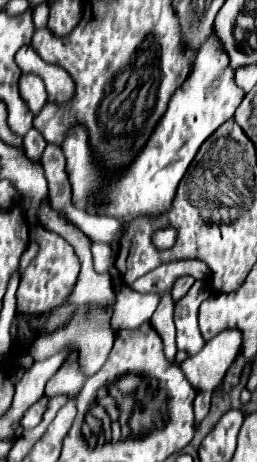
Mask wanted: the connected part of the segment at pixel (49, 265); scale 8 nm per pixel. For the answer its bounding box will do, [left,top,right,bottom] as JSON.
[17,232,79,330]

